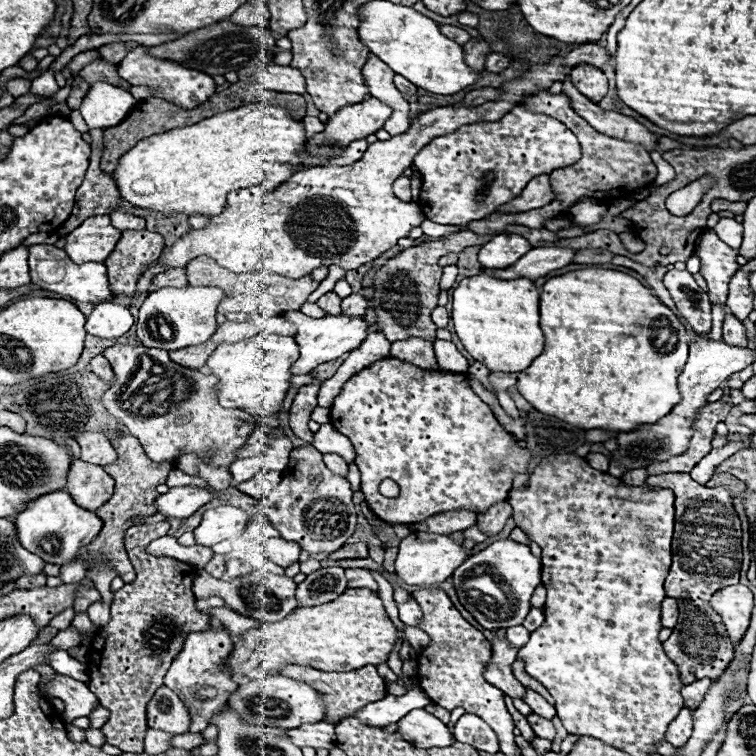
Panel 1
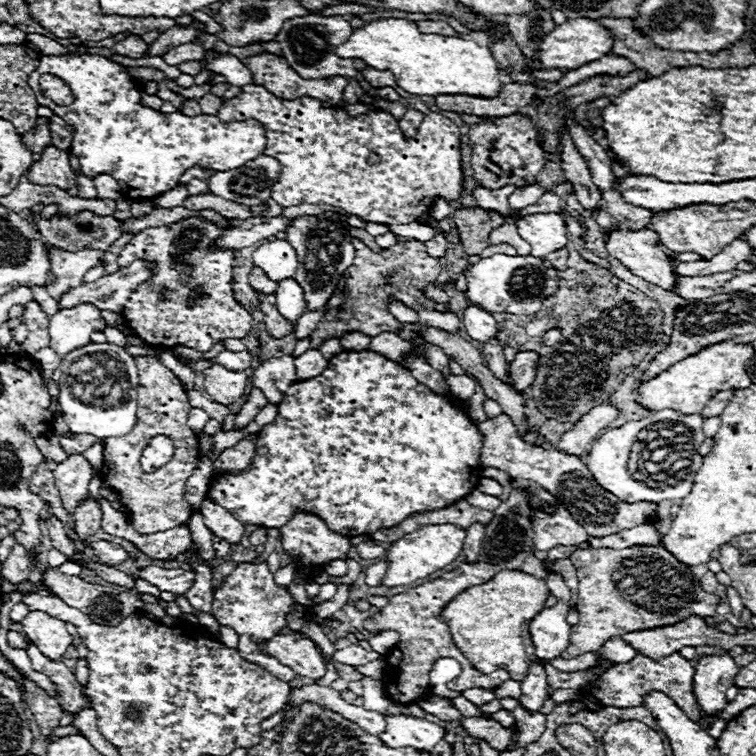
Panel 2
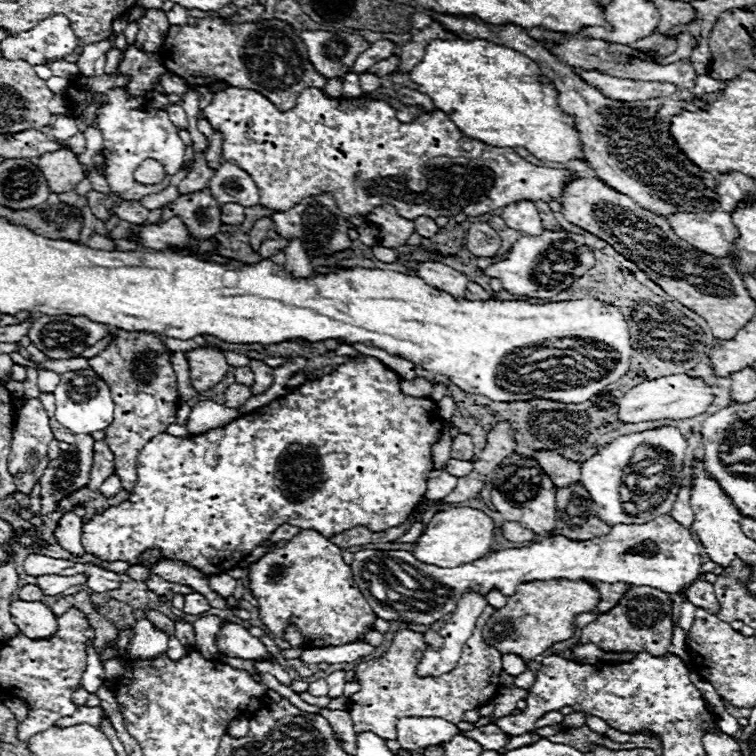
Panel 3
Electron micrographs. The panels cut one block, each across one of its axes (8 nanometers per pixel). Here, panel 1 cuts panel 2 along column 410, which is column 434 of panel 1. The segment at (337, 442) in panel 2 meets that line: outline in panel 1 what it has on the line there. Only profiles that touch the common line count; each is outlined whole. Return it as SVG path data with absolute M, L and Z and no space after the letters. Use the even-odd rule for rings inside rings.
M384 358L384 360L378 360L374 364L370 364L368 368L360 370L358 374L354 374L344 386L342 386L342 392L336 396L334 404L332 404L332 412L330 412L330 422L334 424L334 428L338 432L342 432L346 438L350 438L350 442L354 444L356 448L356 466L360 468L360 482L362 482L362 492L364 492L364 498L368 502L368 506L372 508L372 512L388 522L388 524L414 524L414 522L422 522L426 518L430 518L432 514L440 514L440 512L450 512L450 510L472 510L476 514L484 512L486 508L490 508L492 504L498 504L498 502L504 502L508 498L508 492L512 488L512 478L518 474L518 472L524 472L528 468L528 458L530 458L530 452L526 448L520 448L518 446L518 440L508 434L500 424L498 420L494 418L492 410L470 390L468 386L468 374L452 374L452 372L438 372L438 374L432 374L428 370L422 370L414 364L408 364L404 360L398 360L398 358ZM386 478L392 478L398 486L400 486L400 496L396 498L384 498L380 492L378 492L378 486L382 480Z

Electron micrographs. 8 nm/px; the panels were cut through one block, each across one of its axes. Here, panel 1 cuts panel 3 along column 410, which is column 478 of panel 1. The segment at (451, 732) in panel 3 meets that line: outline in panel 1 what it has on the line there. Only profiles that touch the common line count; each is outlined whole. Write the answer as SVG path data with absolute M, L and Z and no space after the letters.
M476 714L460 716L460 720L454 726L454 738L458 742L470 744L470 746L474 746L476 750L482 750L482 752L496 754L500 750L498 738L494 736L492 728L482 718L478 718Z

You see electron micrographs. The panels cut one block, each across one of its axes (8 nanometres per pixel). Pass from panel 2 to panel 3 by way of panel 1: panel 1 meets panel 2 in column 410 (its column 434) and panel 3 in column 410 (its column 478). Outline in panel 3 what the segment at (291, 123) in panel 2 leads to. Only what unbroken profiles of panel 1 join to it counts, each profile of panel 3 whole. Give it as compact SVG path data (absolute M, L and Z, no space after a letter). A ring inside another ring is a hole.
M226 88L212 96L212 102L202 110L210 126L222 132L222 158L234 162L256 180L260 188L260 204L264 208L284 212L300 204L308 196L330 192L336 206L346 216L368 216L380 204L392 204L402 218L414 220L416 216L480 216L496 208L504 208L516 200L558 200L564 180L576 174L568 170L554 170L534 166L520 158L514 148L492 148L478 140L460 134L456 124L442 112L422 112L414 122L398 122L394 108L384 100L368 98L328 98L318 88L304 88L292 110L278 110L266 96L246 88ZM444 158L466 158L468 172L446 172Z

